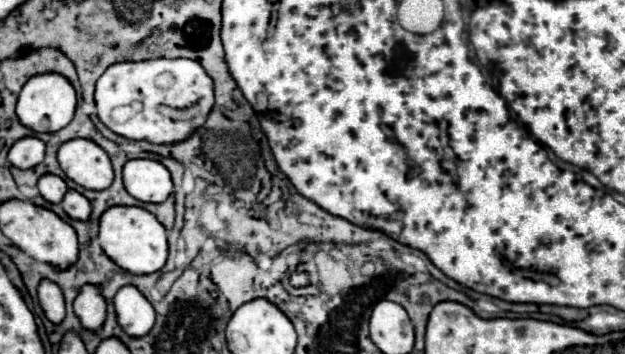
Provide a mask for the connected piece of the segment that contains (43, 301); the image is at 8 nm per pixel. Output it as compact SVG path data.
M42 280L38 286L38 300L40 300L40 306L42 306L46 318L52 324L60 324L64 320L64 316L66 316L64 296L62 296L62 290L58 288L58 284L54 284L50 280Z

